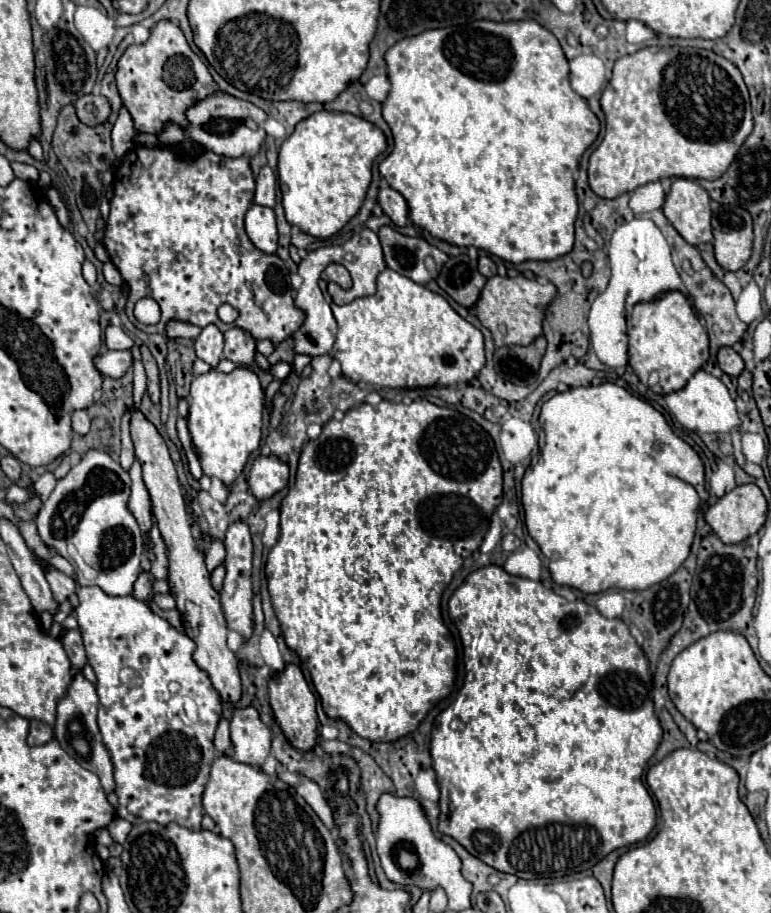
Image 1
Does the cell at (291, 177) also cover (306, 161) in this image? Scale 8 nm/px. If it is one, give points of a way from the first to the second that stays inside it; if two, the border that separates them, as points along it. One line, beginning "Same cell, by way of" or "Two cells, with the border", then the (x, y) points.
Same cell, by way of (298, 168)

